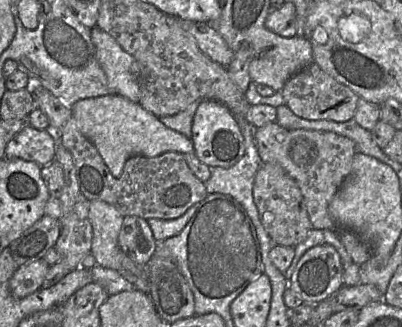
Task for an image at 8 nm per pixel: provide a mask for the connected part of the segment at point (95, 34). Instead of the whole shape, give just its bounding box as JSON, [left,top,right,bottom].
[90,28,140,103]

